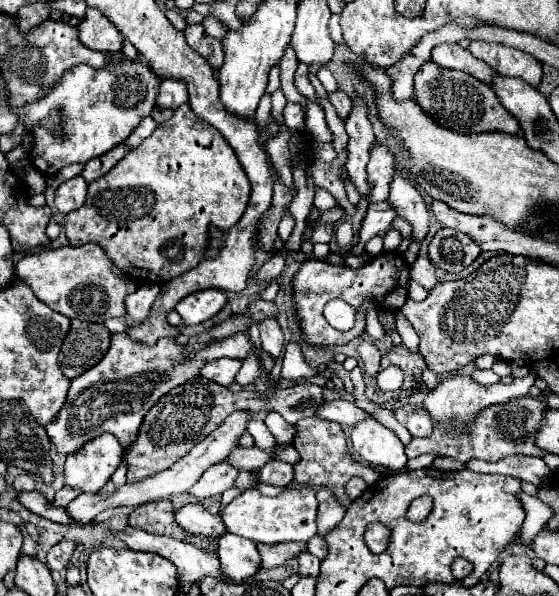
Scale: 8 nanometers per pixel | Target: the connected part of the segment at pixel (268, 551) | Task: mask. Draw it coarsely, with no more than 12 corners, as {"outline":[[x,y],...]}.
{"outline":[[304,542],[258,544],[262,568],[276,568],[306,550]]}

